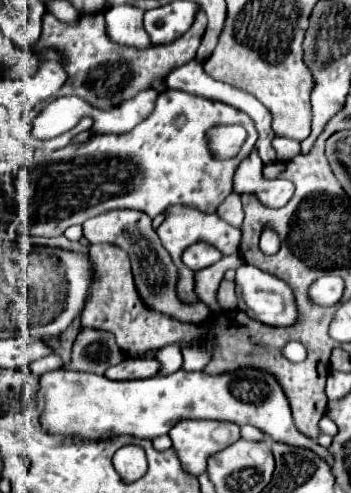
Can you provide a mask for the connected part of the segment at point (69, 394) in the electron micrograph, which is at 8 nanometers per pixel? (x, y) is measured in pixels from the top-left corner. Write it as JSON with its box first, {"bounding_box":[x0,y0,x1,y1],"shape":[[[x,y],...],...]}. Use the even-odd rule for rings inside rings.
{"bounding_box":[38,369,334,465],"shape":[[[56,369],[40,375],[40,393],[42,405],[38,423],[50,435],[82,437],[84,441],[114,435],[154,439],[166,435],[180,419],[218,419],[236,425],[254,425],[272,441],[314,449],[328,465],[334,463],[326,447],[320,447],[296,429],[288,399],[274,377],[256,369],[240,369],[224,375],[176,371],[166,377],[138,381],[112,381],[104,375]],[[178,413],[188,415],[178,417]]]}

